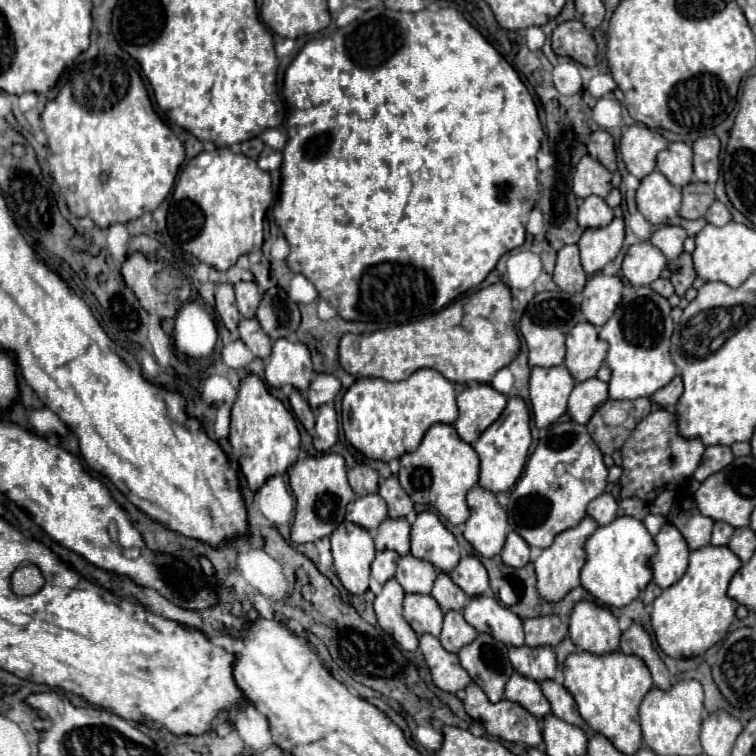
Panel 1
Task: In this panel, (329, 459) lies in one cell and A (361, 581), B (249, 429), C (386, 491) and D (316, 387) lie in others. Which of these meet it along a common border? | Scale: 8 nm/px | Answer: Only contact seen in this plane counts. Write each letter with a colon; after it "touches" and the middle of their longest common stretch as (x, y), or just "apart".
A: touches (337, 528)
B: touches (290, 467)
C: apart
D: apart

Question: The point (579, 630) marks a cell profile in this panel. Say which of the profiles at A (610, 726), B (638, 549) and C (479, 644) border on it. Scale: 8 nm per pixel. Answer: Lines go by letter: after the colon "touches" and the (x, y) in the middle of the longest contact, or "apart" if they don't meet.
A: touches (596, 653)
B: touches (602, 604)
C: apart

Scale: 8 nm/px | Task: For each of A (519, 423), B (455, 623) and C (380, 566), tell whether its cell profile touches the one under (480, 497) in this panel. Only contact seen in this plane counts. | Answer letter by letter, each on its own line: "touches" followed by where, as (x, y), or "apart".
A: touches (486, 489)
B: apart
C: apart

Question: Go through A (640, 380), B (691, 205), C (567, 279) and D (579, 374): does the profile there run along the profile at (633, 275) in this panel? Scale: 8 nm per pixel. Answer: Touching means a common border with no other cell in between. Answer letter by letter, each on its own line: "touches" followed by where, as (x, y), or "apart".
A: touches (637, 286)
B: apart
C: apart
D: apart

